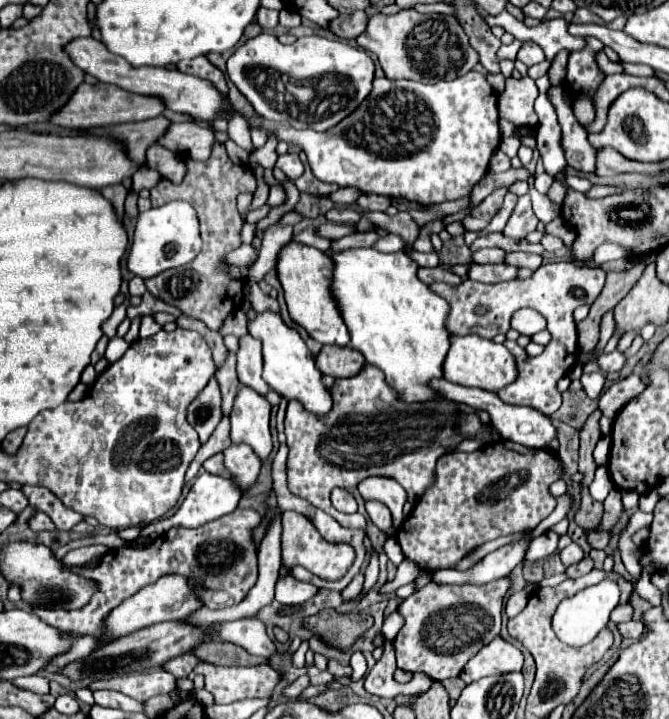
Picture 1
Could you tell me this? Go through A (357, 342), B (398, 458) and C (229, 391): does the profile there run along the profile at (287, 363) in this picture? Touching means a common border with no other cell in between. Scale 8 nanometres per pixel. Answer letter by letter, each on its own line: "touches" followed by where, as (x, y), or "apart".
A: apart
B: touches (311, 411)
C: apart

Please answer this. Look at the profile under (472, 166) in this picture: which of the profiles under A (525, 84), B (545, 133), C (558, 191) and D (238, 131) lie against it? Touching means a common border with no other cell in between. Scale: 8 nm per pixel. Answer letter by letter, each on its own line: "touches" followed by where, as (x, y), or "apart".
A: touches (497, 106)
B: apart
C: apart
D: touches (247, 122)

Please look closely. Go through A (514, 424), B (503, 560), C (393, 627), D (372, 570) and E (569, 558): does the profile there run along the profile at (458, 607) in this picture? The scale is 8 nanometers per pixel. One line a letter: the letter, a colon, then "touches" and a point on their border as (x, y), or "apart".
A: apart
B: touches (469, 583)
C: touches (403, 625)
D: apart
E: apart

